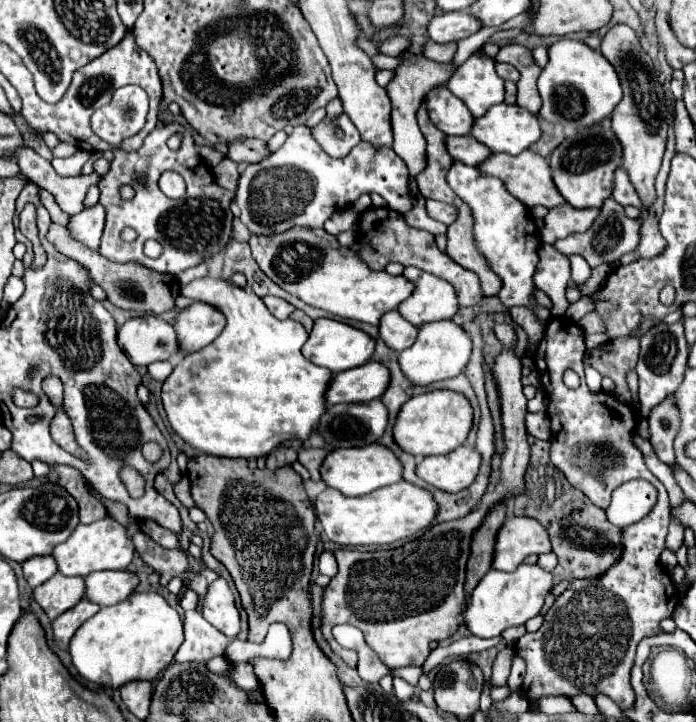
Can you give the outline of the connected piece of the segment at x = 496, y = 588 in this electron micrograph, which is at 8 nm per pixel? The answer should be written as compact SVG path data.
M521 564L515 572L501 572L501 570L489 570L473 594L467 600L467 606L461 614L463 624L473 636L479 638L495 638L501 636L505 628L525 624L529 618L537 616L541 612L543 600L547 592L553 588L553 576L545 570L529 564Z

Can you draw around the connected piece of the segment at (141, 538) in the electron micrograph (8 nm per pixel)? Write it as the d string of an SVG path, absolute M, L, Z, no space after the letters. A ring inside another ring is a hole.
M137 532L133 536L133 544L143 561L161 576L161 586L167 586L175 576L182 580L189 578L189 562L181 551L164 549L143 532Z

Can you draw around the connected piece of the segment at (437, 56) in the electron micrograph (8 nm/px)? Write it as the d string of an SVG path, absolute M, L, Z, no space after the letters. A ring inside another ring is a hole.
M427 42L425 50L423 50L423 56L429 58L429 60L435 60L435 62L451 62L453 56L457 52L457 44L455 42L449 42L449 44L437 44L437 42Z

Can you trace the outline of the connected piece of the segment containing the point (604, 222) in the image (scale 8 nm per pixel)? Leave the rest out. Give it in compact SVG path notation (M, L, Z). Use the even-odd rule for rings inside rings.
M607 198L603 202L603 206L601 206L601 214L597 216L597 220L593 222L593 226L587 232L571 234L567 238L561 238L553 246L557 246L557 250L561 250L567 256L569 254L581 254L589 262L589 266L611 264L611 262L619 260L623 254L627 254L627 252L637 248L637 244L639 244L639 228L645 222L645 218L647 218L647 212L641 214L639 218L627 218L623 206L617 200Z

